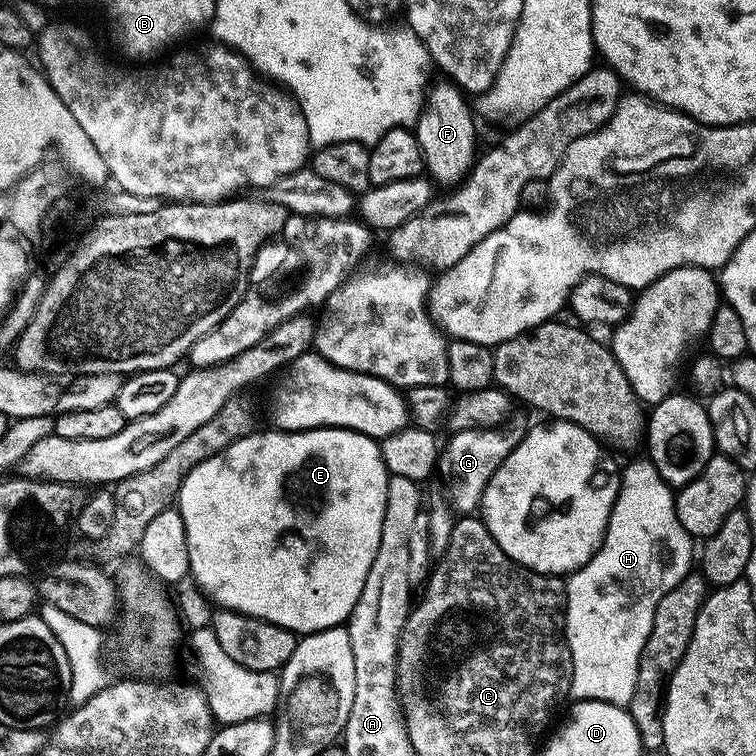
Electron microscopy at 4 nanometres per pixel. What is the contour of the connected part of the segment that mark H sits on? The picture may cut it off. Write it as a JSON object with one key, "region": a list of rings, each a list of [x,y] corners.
{"region":[[[641,458],[641,460],[630,461],[625,468],[623,465],[620,472],[620,489],[614,498],[614,506],[610,514],[610,522],[606,526],[606,534],[604,535],[602,546],[590,558],[590,562],[586,562],[586,566],[582,566],[577,572],[571,573],[566,580],[568,605],[564,611],[564,633],[568,639],[570,654],[572,655],[572,691],[570,696],[573,701],[597,700],[598,702],[610,702],[611,704],[627,706],[630,698],[634,698],[634,686],[638,682],[638,662],[642,658],[642,646],[646,646],[646,638],[654,626],[654,610],[658,606],[660,599],[666,594],[670,594],[670,590],[674,590],[674,586],[691,572],[694,564],[692,544],[694,544],[694,538],[678,521],[673,485],[666,483],[662,478],[662,474],[658,474],[654,462],[647,458]]]}

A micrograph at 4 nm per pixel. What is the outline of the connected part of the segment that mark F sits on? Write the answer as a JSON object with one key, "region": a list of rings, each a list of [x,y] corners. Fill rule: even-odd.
{"region":[[[452,82],[436,84],[427,89],[422,97],[420,116],[416,119],[414,131],[416,141],[424,155],[427,173],[439,184],[456,186],[472,170],[477,159],[476,124],[468,109],[465,93]],[[466,100],[466,101],[464,101]]]}

